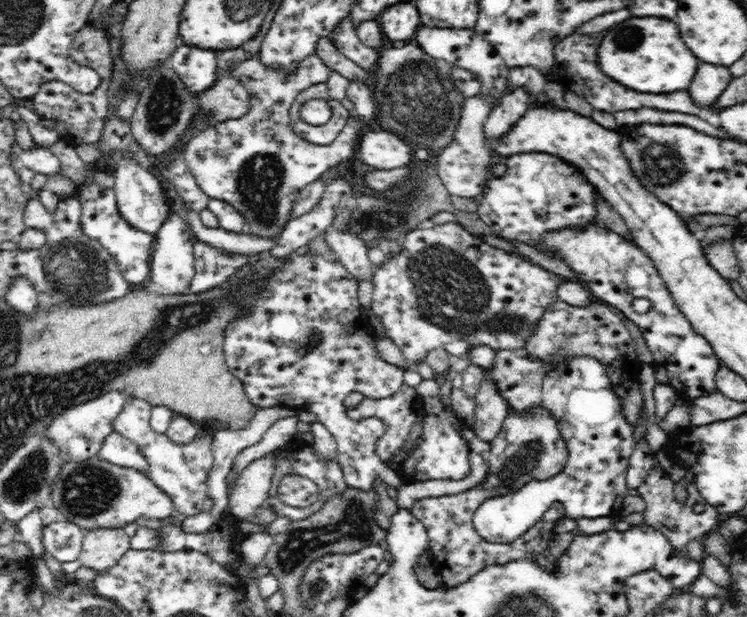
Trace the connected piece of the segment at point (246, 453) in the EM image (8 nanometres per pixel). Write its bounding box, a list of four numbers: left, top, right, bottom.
[226,416,298,483]

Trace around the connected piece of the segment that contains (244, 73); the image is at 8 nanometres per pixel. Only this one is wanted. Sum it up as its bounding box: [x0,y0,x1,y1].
[183,56,365,238]

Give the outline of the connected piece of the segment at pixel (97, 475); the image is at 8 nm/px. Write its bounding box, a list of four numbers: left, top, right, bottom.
[51,456,174,531]

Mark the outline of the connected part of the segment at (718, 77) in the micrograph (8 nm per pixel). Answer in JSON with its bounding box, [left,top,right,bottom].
[686,64,731,110]

